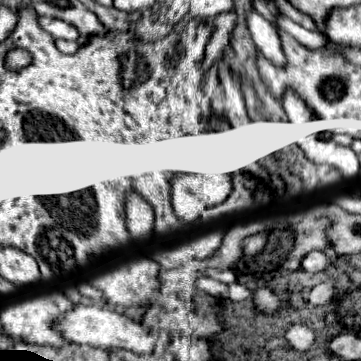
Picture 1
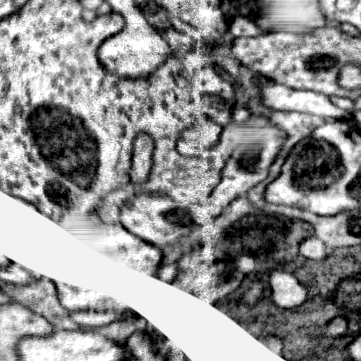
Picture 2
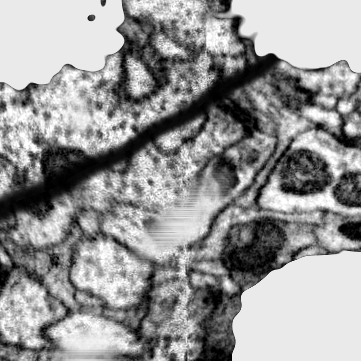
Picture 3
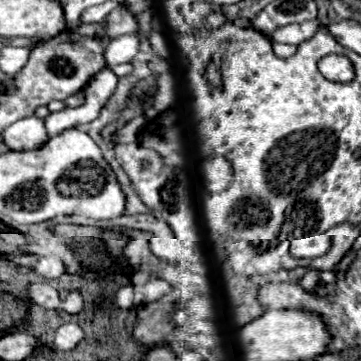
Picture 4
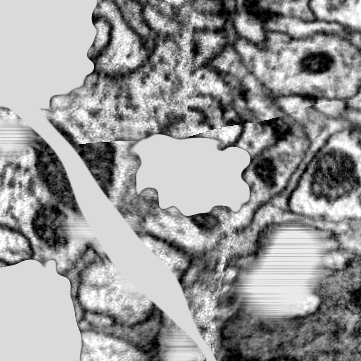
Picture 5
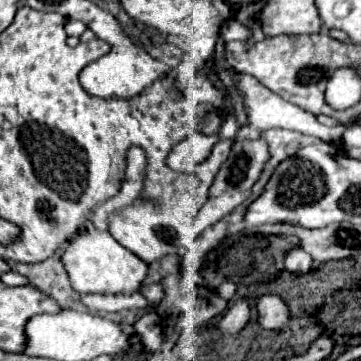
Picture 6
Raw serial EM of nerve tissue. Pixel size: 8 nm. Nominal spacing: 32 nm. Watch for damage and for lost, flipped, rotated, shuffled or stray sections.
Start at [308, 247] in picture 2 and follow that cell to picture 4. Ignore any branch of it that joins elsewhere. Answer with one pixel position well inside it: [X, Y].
[52, 268]

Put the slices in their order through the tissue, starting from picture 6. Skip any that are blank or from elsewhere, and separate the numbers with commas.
6, 2, 5, 3, 1, 4

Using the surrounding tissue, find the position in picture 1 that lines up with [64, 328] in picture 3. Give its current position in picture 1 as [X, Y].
[66, 319]

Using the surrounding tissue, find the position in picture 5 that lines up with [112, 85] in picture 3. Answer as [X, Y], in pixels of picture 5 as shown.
[101, 54]

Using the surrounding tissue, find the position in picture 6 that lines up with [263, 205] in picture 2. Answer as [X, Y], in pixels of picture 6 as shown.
[249, 226]

